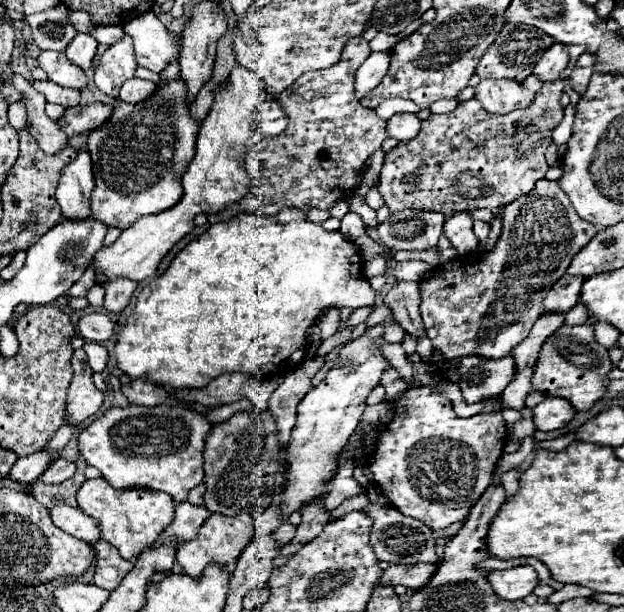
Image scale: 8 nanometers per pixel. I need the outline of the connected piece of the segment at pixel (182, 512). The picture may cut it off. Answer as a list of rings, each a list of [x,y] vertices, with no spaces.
[[[179,502],[175,506],[175,520],[169,524],[165,534],[161,534],[161,542],[167,538],[177,538],[177,542],[191,540],[197,536],[201,524],[209,518],[209,510],[205,506],[195,506],[191,502]]]

